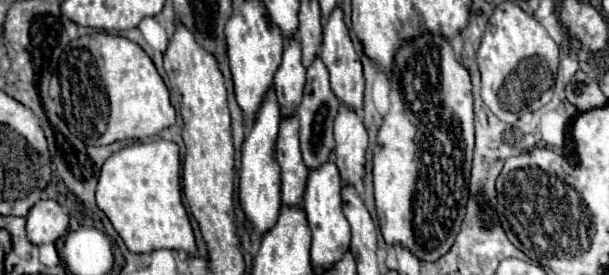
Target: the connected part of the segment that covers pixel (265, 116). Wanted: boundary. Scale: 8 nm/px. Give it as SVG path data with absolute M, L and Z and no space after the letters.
M273 87L265 93L265 99L255 115L255 121L251 129L245 135L243 141L243 151L241 151L241 173L239 173L239 199L241 207L253 225L253 229L263 235L267 233L275 223L277 215L281 209L281 173L279 165L275 161L275 141L277 141L277 131L279 131L279 121L281 121L281 111L277 105L277 95L273 93Z

